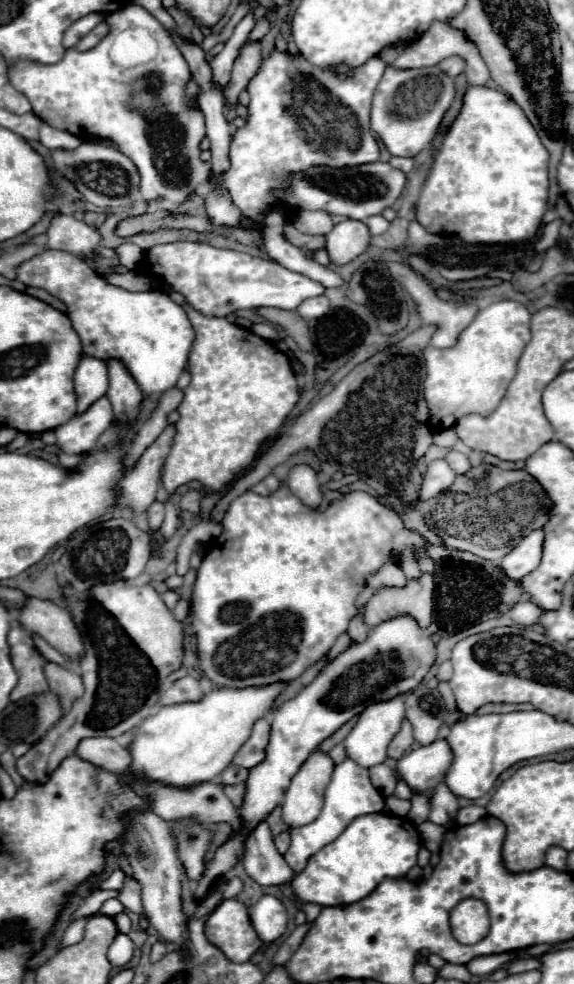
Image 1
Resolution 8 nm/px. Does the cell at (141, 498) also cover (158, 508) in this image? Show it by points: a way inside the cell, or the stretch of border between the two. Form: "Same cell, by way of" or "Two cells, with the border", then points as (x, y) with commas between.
Two cells, with the border (151, 532), (150, 528), (148, 527), (147, 512), (148, 507), (150, 507), (150, 505), (152, 505), (152, 503), (154, 503), (155, 500), (157, 500)

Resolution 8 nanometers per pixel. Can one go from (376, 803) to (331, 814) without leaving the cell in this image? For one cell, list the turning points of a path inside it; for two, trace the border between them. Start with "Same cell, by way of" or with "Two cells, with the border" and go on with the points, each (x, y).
Same cell, by way of (366, 792), (328, 806)

